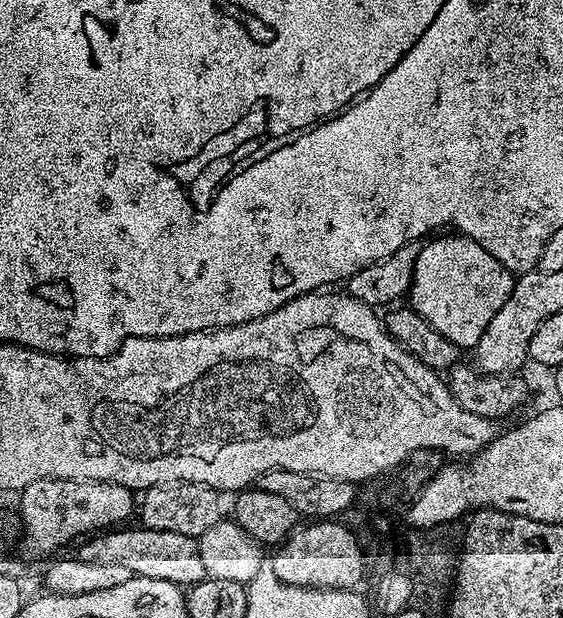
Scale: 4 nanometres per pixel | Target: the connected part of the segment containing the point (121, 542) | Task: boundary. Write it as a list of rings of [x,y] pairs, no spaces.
[[[123,526],[118,530],[107,530],[102,534],[95,534],[84,539],[78,545],[80,546],[77,552],[78,559],[85,562],[98,562],[100,566],[105,562],[117,562],[117,566],[126,566],[132,576],[173,582],[180,586],[200,584],[201,581],[208,579],[205,565],[201,562],[199,541],[196,537],[142,526],[127,527],[131,526]]]

